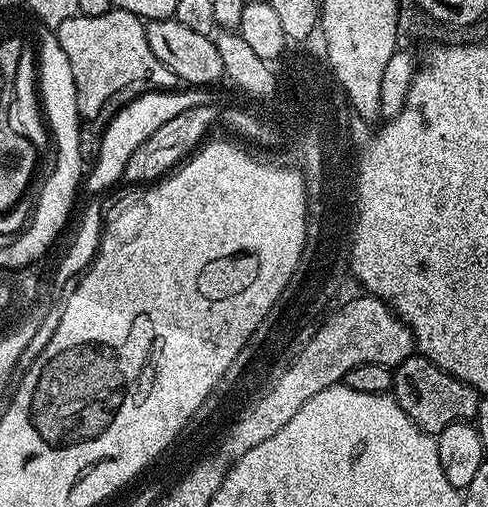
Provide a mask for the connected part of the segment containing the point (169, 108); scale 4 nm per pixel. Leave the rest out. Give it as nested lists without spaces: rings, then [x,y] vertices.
[[[175,87],[165,91],[147,91],[141,93],[139,97],[133,97],[127,101],[121,109],[117,110],[107,121],[105,129],[102,131],[102,142],[98,158],[94,160],[93,165],[89,166],[88,172],[84,177],[84,189],[90,195],[102,195],[109,185],[114,185],[123,180],[124,169],[127,166],[128,159],[132,156],[132,151],[140,146],[150,135],[155,134],[157,130],[168,119],[175,118],[180,111],[186,111],[190,107],[200,107],[201,105],[211,104],[215,100],[215,90],[210,87]]]

